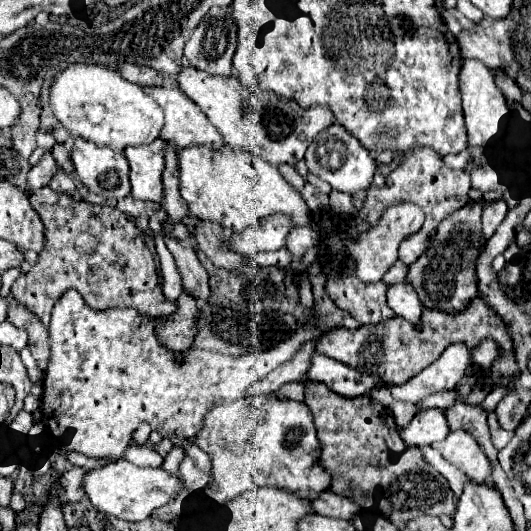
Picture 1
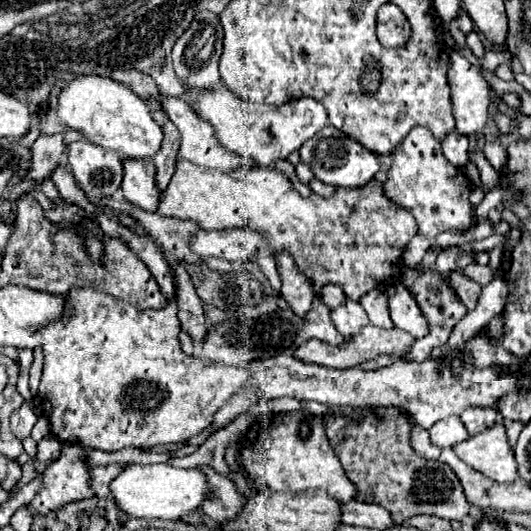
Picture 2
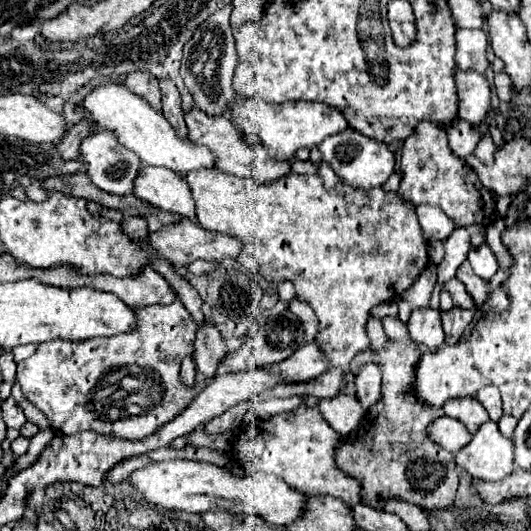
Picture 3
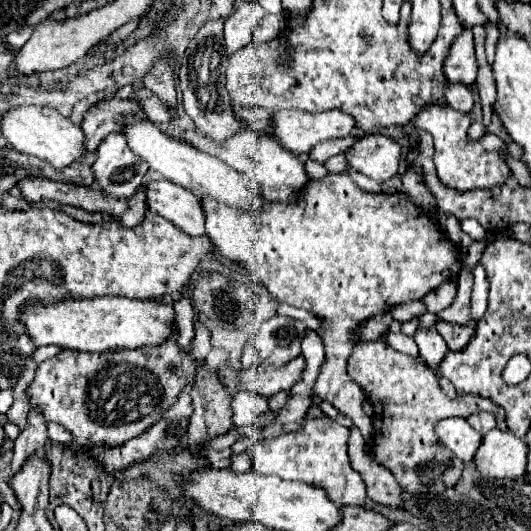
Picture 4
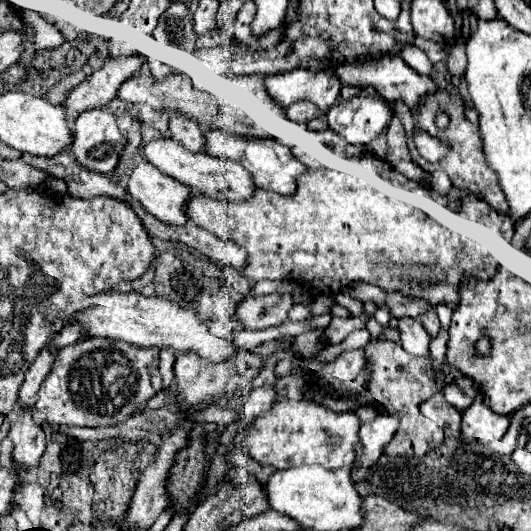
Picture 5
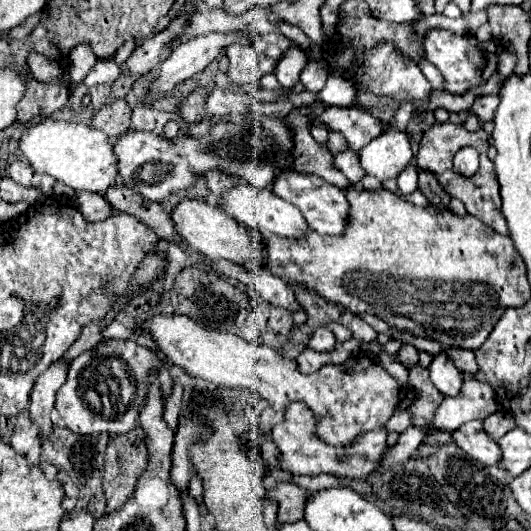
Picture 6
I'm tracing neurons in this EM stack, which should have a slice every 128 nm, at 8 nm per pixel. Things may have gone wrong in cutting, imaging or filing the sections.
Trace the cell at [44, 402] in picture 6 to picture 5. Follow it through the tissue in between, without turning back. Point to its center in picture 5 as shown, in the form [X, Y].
[30, 440]

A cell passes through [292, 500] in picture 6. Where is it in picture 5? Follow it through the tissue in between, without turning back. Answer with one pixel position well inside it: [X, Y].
[228, 508]

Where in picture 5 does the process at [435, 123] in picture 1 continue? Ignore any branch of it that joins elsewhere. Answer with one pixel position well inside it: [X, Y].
[332, 19]

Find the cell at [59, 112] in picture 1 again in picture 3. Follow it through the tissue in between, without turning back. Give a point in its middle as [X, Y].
[140, 128]

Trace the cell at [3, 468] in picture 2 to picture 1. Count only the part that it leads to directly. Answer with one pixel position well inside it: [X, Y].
[2, 488]

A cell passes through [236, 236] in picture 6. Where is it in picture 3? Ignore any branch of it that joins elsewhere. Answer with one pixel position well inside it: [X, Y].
[158, 186]

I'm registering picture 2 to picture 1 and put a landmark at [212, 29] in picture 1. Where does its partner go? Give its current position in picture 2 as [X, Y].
[202, 28]

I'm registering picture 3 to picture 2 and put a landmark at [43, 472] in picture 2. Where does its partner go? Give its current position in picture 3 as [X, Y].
[31, 466]

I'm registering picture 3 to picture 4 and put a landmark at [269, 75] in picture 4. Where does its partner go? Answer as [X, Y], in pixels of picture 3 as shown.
[270, 72]

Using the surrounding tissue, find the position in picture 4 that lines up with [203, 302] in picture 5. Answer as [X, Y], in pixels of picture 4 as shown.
[232, 323]

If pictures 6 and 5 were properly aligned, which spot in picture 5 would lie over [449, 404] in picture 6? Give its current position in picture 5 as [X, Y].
[422, 378]

